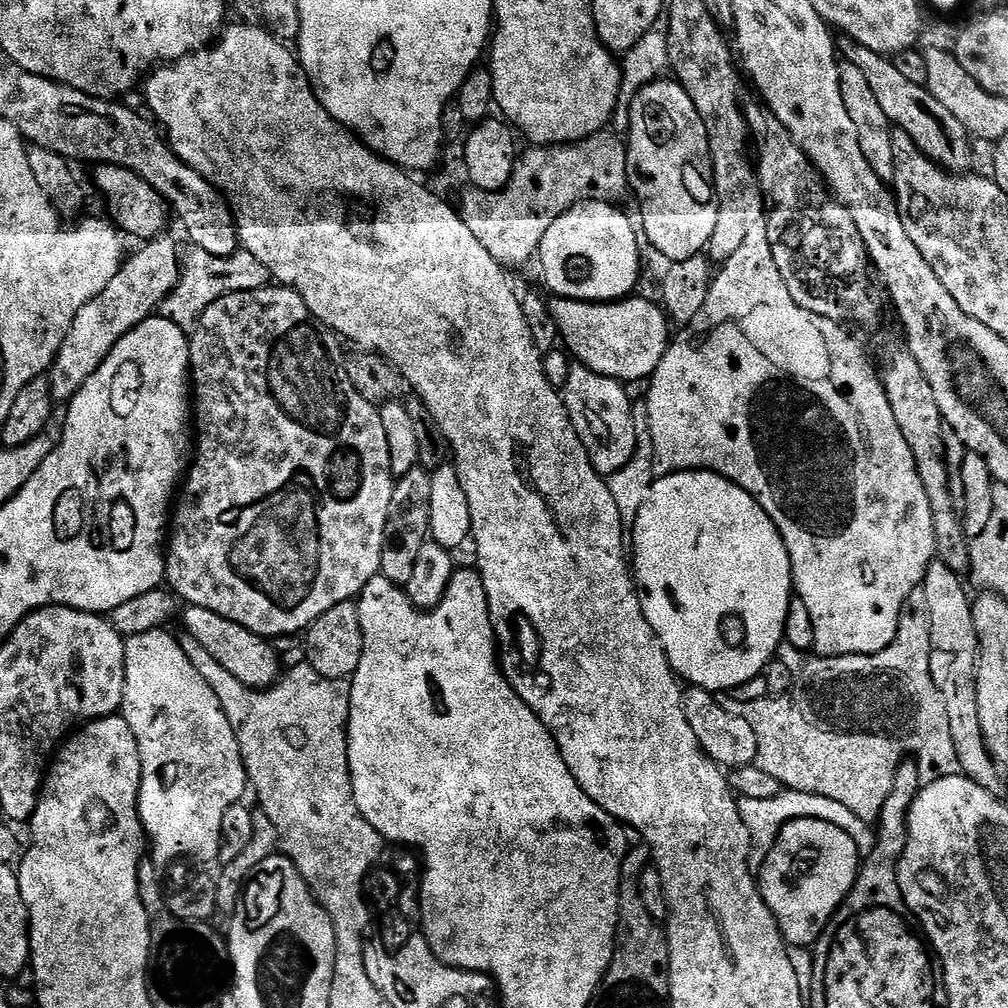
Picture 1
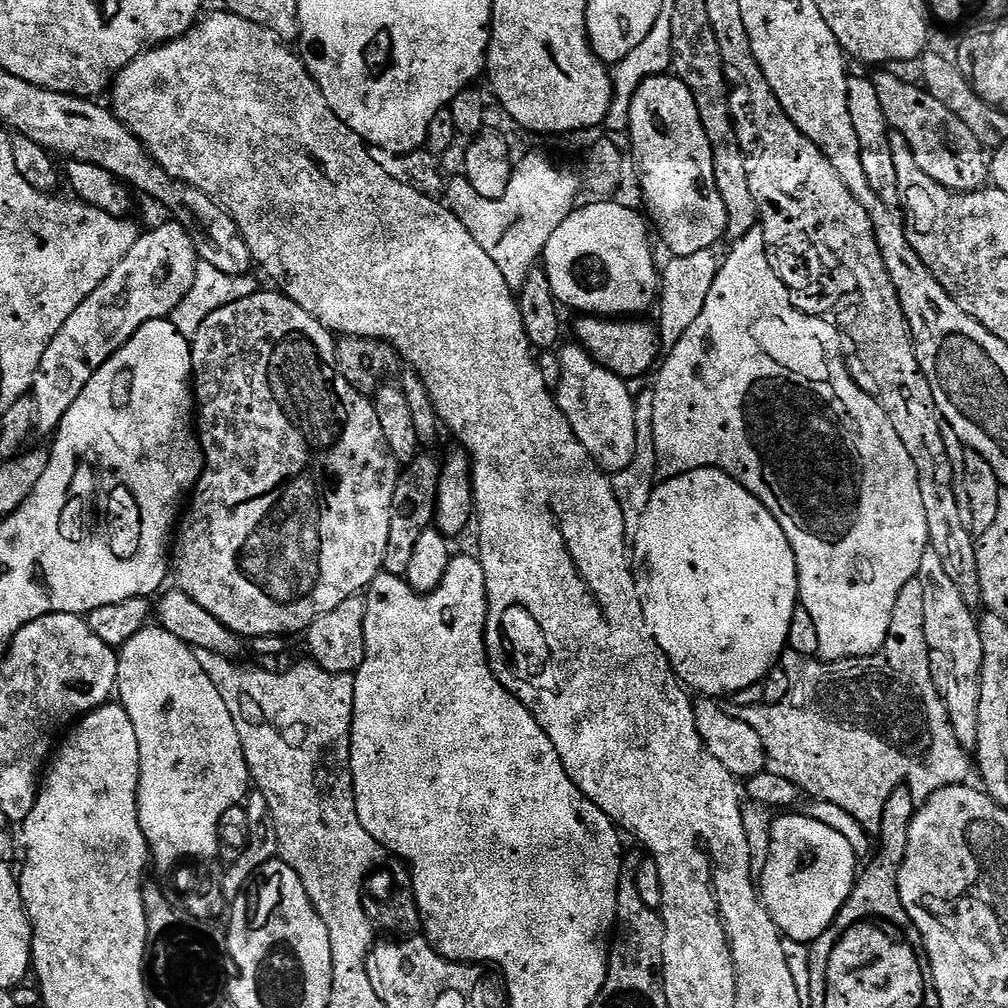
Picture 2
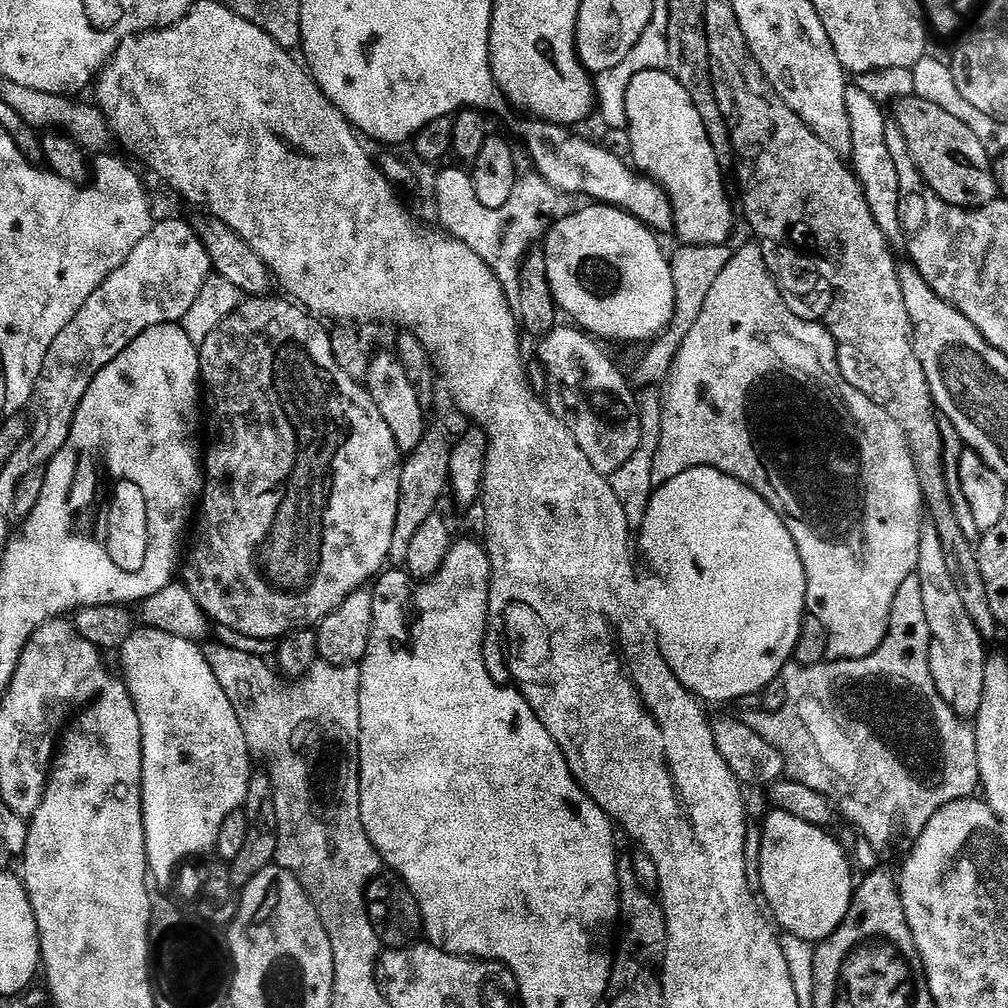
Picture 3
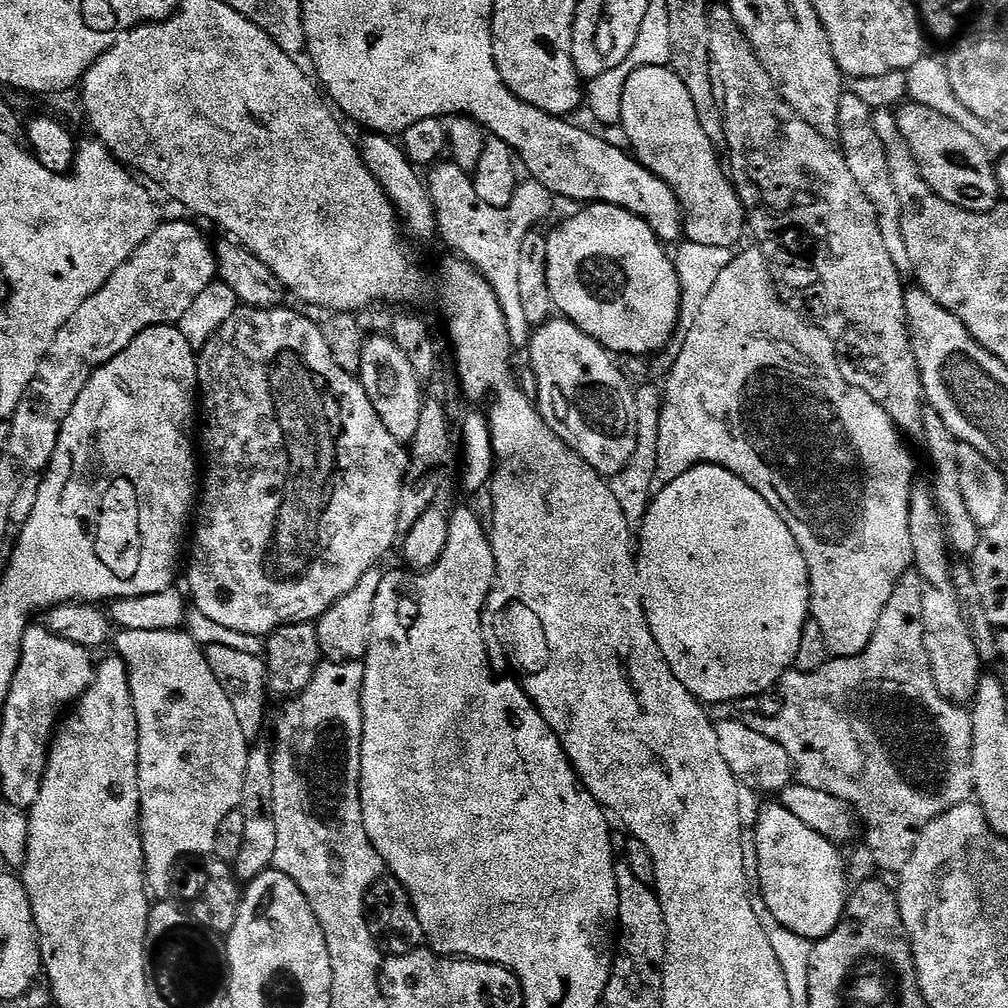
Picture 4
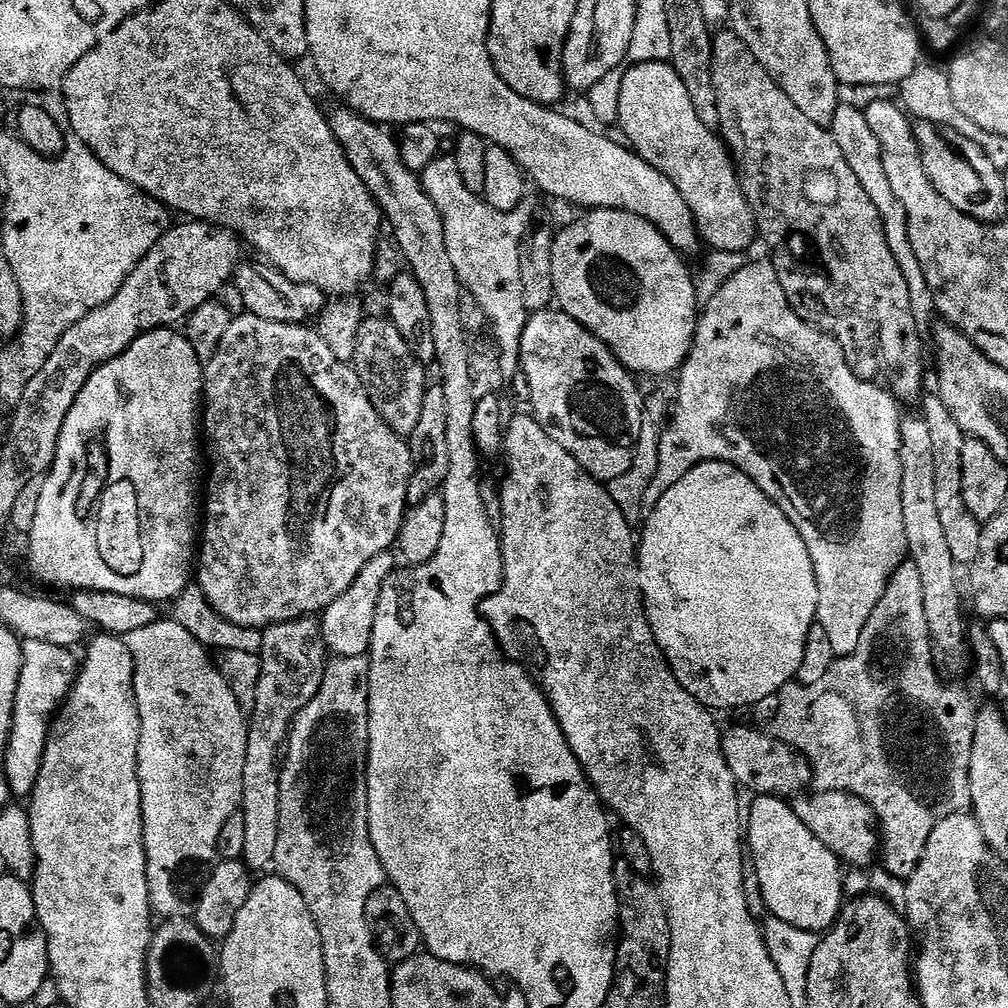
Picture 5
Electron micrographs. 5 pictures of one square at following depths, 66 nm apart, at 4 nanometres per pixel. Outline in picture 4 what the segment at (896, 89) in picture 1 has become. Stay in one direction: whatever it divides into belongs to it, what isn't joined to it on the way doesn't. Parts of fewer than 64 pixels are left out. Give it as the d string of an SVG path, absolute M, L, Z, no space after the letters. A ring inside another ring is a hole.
M904 102L895 109L894 115L902 138L906 138L906 146L910 146L912 161L918 166L926 186L930 186L938 198L971 212L988 212L1001 203L993 157L974 134L962 130L962 126L946 118L946 114L930 110L930 106Z

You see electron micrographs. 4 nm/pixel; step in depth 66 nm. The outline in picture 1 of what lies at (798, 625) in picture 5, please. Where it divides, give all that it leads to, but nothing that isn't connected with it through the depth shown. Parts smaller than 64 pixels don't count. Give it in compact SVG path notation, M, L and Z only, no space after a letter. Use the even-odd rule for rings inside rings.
M671 472L652 481L650 494L646 494L646 502L638 510L638 518L630 529L630 568L634 573L636 592L640 595L640 605L644 617L650 622L654 634L660 639L662 650L670 662L672 671L681 681L691 687L704 688L713 694L728 694L732 688L740 688L752 679L759 677L768 663L781 651L785 643L784 627L786 614L790 610L790 602L794 599L792 583L792 567L790 554L782 542L780 532L774 526L770 514L758 506L758 502L742 486L730 482L716 472Z

